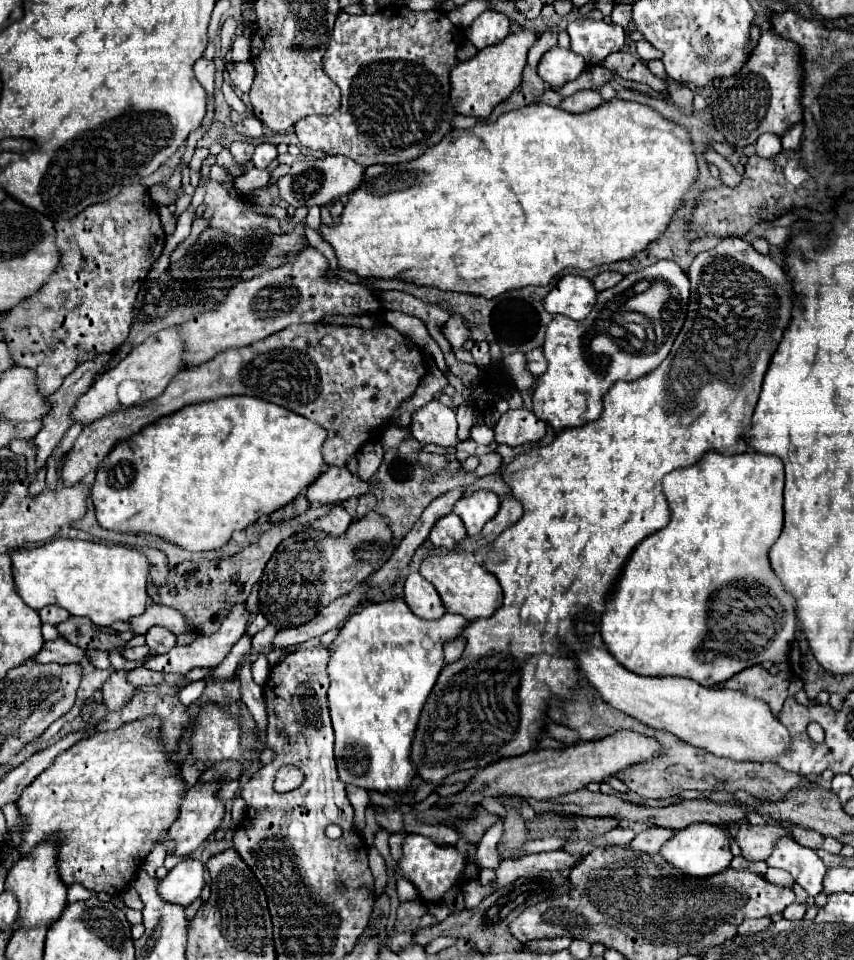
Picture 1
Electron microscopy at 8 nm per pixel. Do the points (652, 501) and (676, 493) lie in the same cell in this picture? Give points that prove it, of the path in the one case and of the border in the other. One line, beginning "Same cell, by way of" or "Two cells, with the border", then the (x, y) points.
Two cells, with the border (665, 526), (670, 522), (671, 509), (669, 508), (669, 501), (663, 492), (663, 478), (673, 470), (685, 467)

